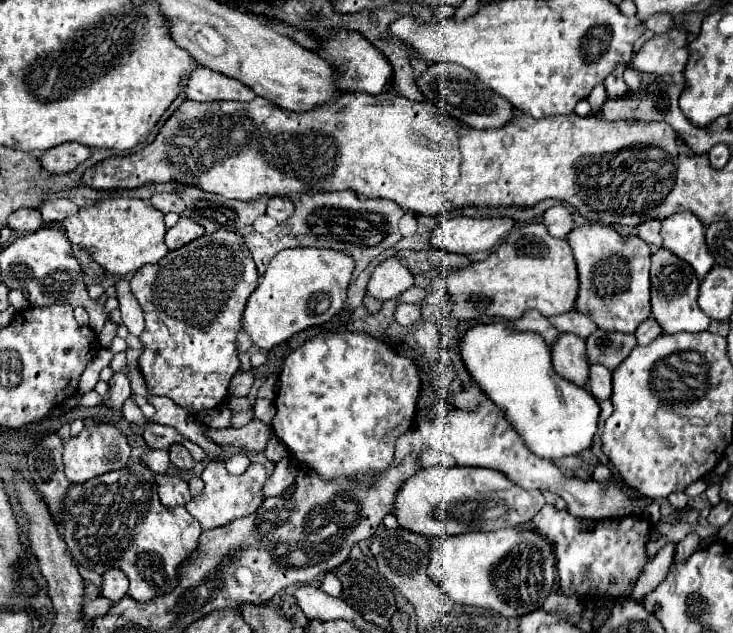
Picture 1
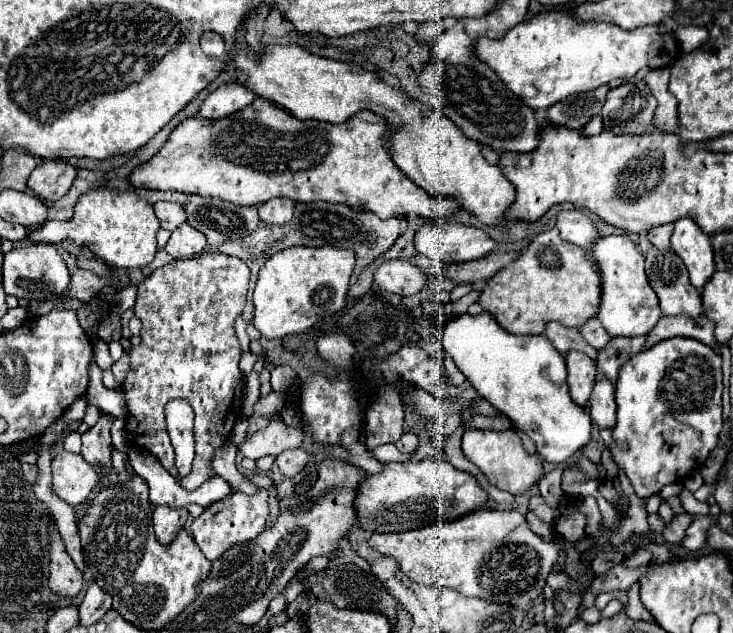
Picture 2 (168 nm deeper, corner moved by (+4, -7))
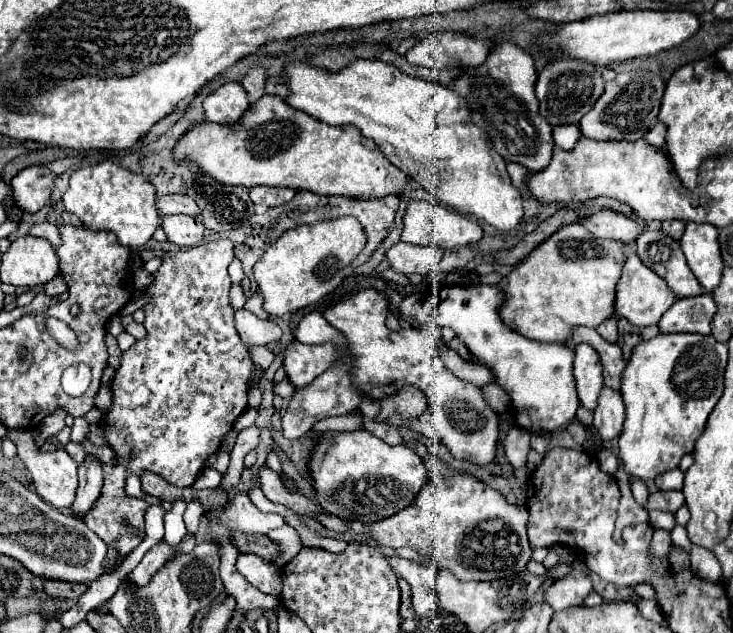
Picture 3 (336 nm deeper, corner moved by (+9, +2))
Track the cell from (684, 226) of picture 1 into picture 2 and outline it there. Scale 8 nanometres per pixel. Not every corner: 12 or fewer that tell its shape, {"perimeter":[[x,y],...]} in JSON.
{"perimeter":[[674,222],[670,244],[700,290],[714,274],[710,236]]}

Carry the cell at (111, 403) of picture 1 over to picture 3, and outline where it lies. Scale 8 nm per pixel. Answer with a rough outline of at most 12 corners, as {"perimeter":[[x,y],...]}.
{"perimeter":[[87,455],[79,467],[77,497],[71,505],[83,517],[103,487],[101,461]]}

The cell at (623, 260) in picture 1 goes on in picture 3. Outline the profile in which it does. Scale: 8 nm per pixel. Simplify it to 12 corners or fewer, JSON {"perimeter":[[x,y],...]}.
{"perimeter":[[627,253],[615,309],[657,325],[677,301],[667,281]]}

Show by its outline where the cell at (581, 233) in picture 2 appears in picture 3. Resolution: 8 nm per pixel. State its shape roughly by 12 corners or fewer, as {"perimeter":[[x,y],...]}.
{"perimeter":[[617,211],[581,219],[597,239],[635,241],[647,227]]}

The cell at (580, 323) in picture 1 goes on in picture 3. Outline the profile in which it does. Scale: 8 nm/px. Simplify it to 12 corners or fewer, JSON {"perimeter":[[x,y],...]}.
{"perimeter":[[607,319],[597,331],[605,341],[617,343],[617,319]]}

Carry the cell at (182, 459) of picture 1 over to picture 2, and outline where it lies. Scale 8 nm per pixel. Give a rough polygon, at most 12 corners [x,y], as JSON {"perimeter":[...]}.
{"perimeter":[[202,252],[136,284],[130,446],[178,474],[164,406],[194,410],[196,490],[242,414],[250,270]]}

